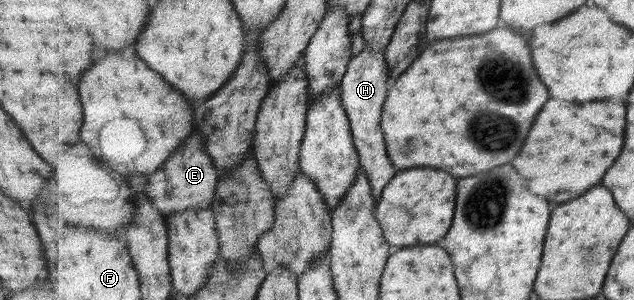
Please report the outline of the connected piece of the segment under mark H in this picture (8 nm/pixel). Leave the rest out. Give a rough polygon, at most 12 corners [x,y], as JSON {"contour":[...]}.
{"contour":[[386,48],[353,57],[340,83],[360,167],[379,203],[397,173],[382,128]]}

